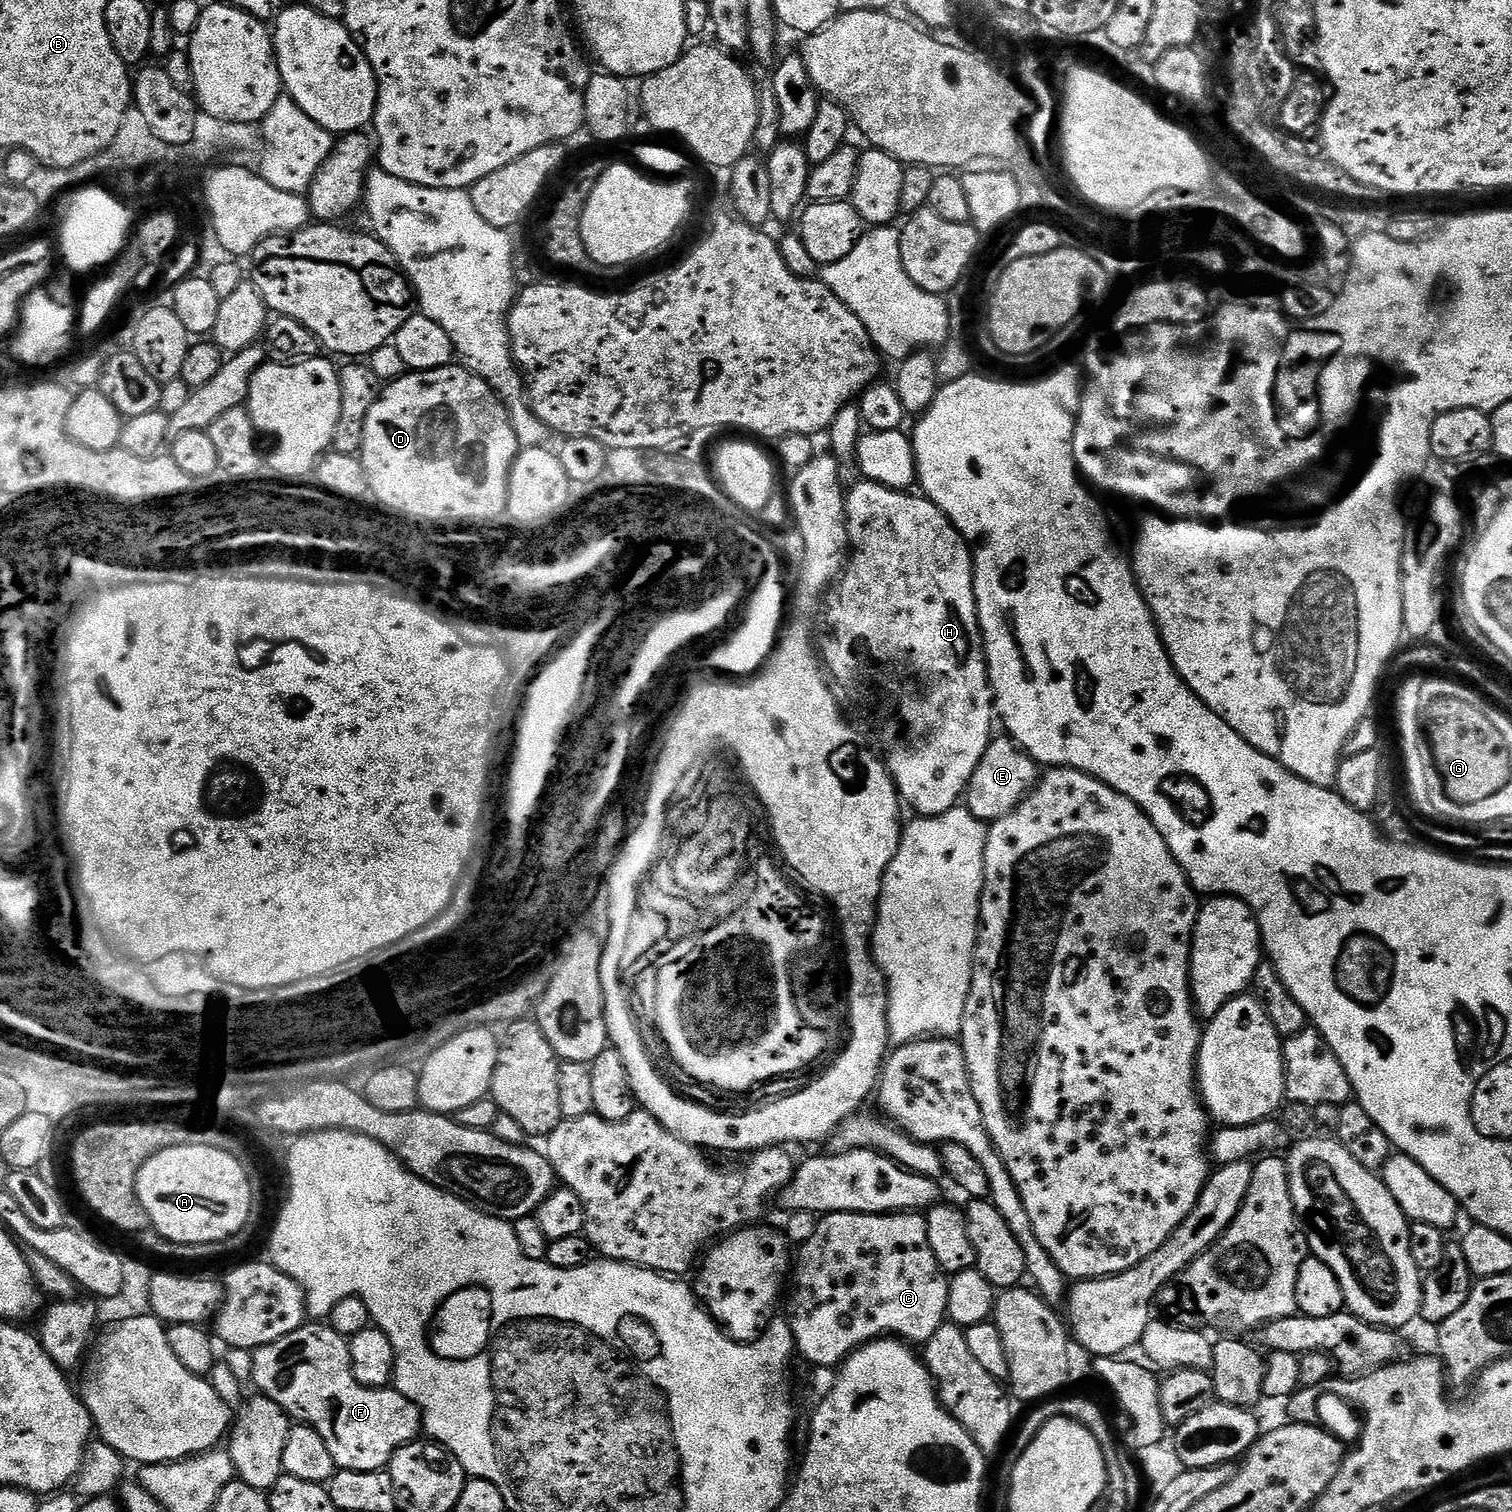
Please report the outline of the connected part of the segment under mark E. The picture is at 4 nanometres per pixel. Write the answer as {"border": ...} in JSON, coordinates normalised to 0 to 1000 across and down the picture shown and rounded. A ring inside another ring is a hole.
{"border":[[[661,485],[653,493],[647,509],[642,512],[640,523],[638,524],[637,531],[644,538],[644,541],[655,544],[670,537],[685,520],[687,506],[677,495],[673,493],[666,486]]]}

